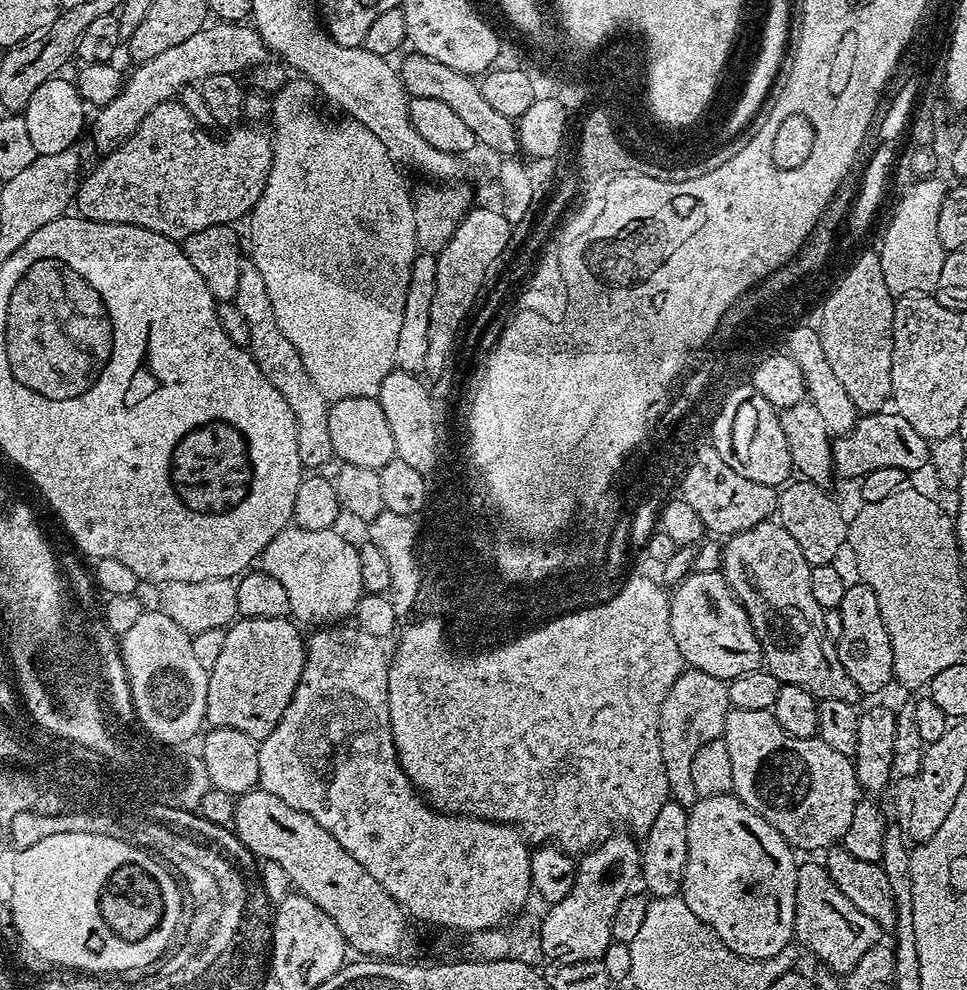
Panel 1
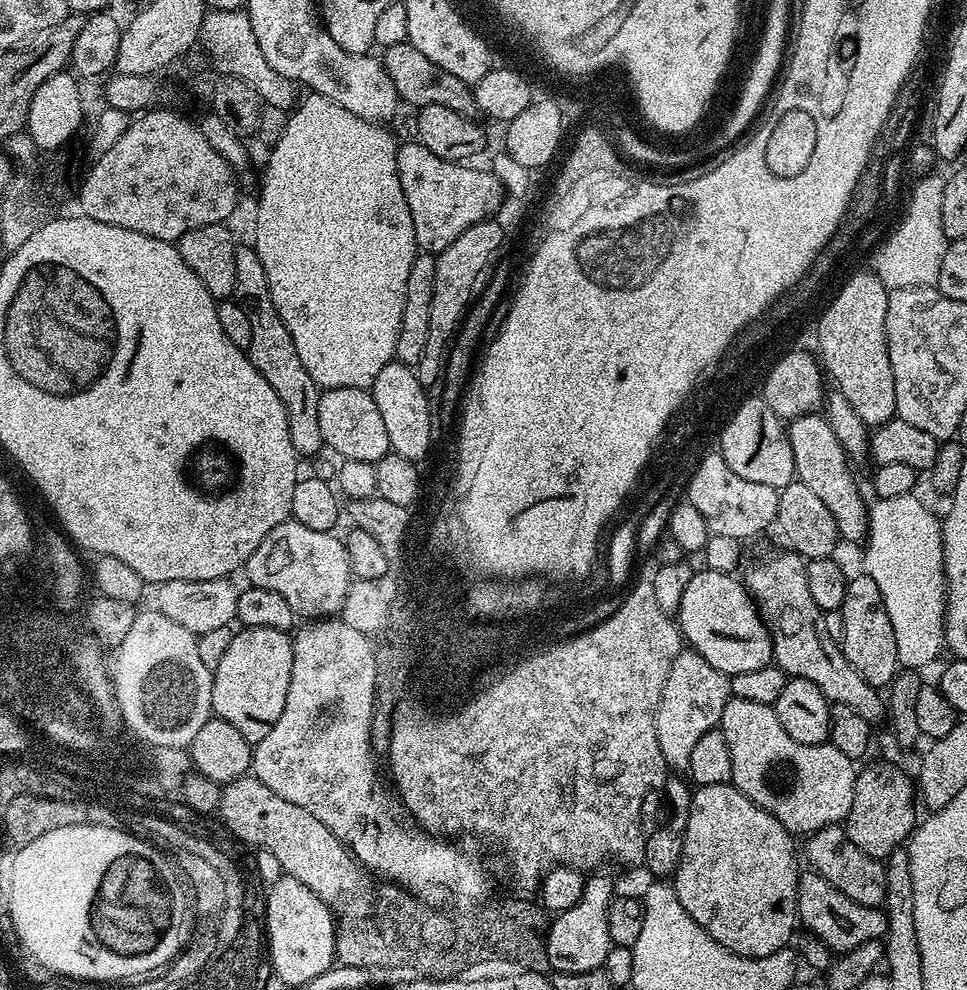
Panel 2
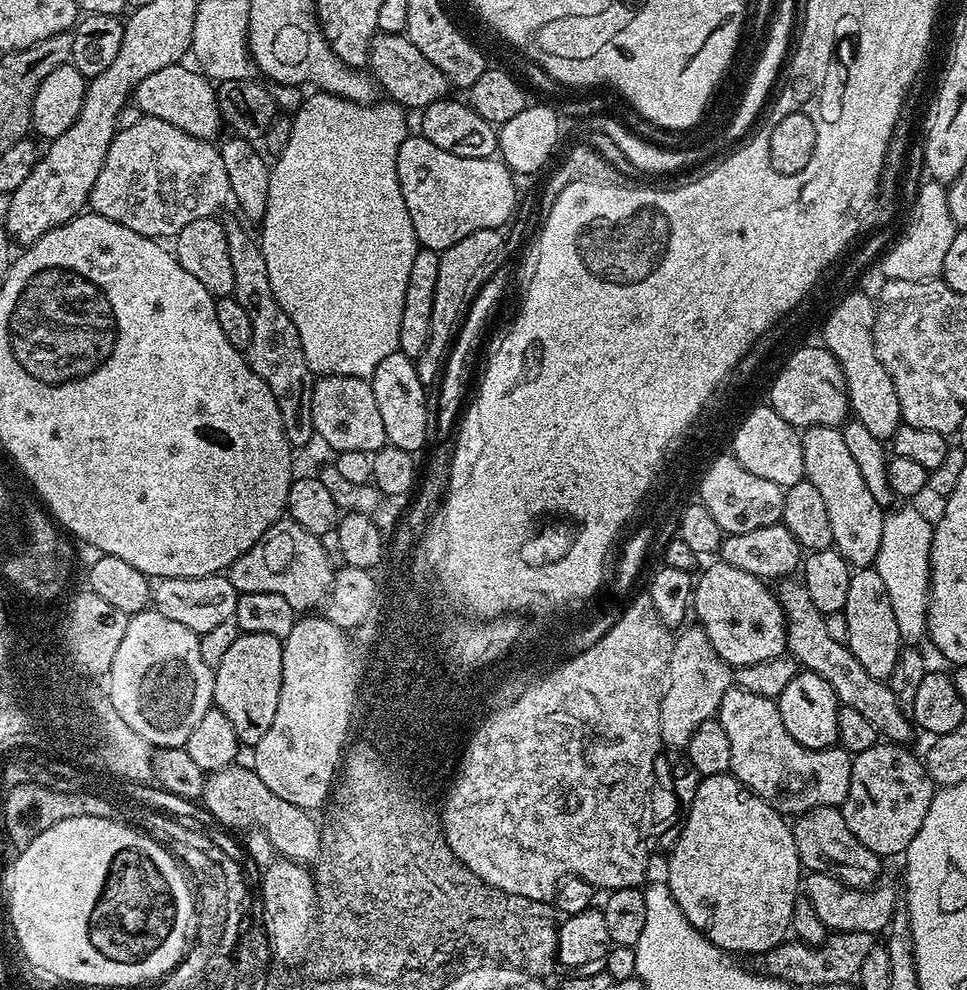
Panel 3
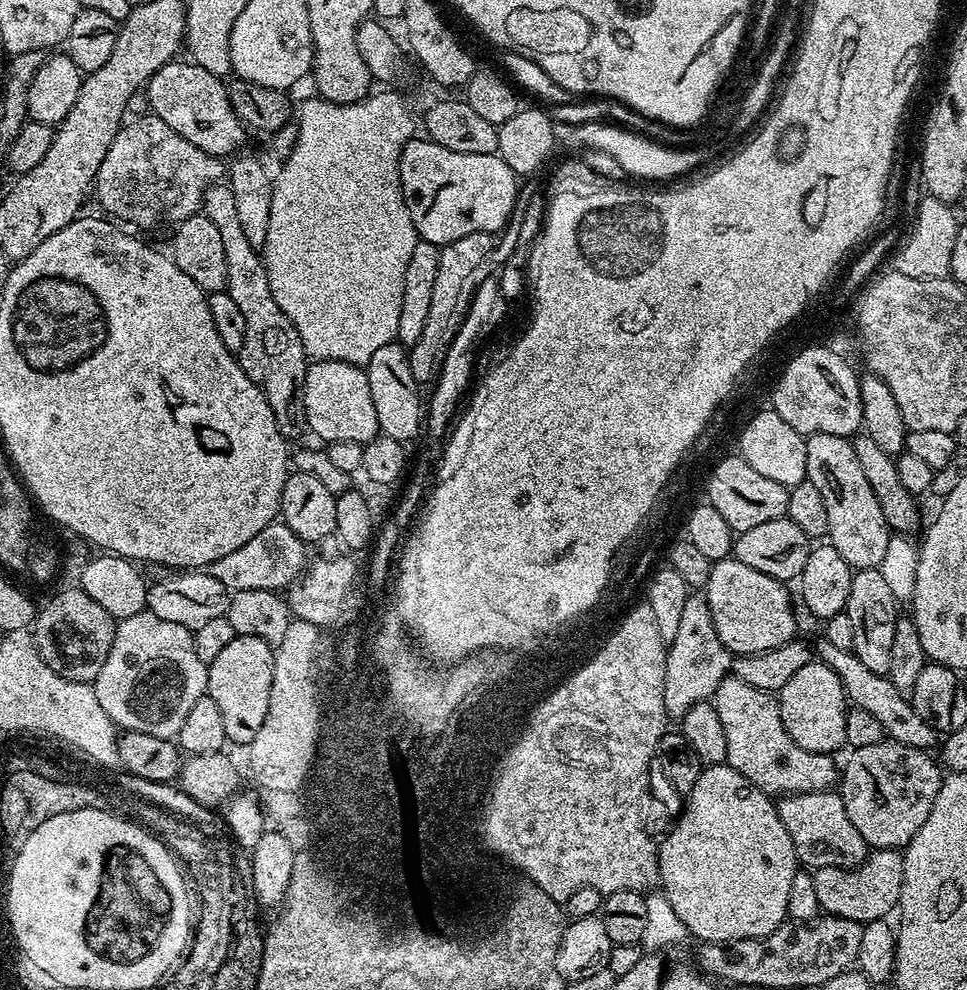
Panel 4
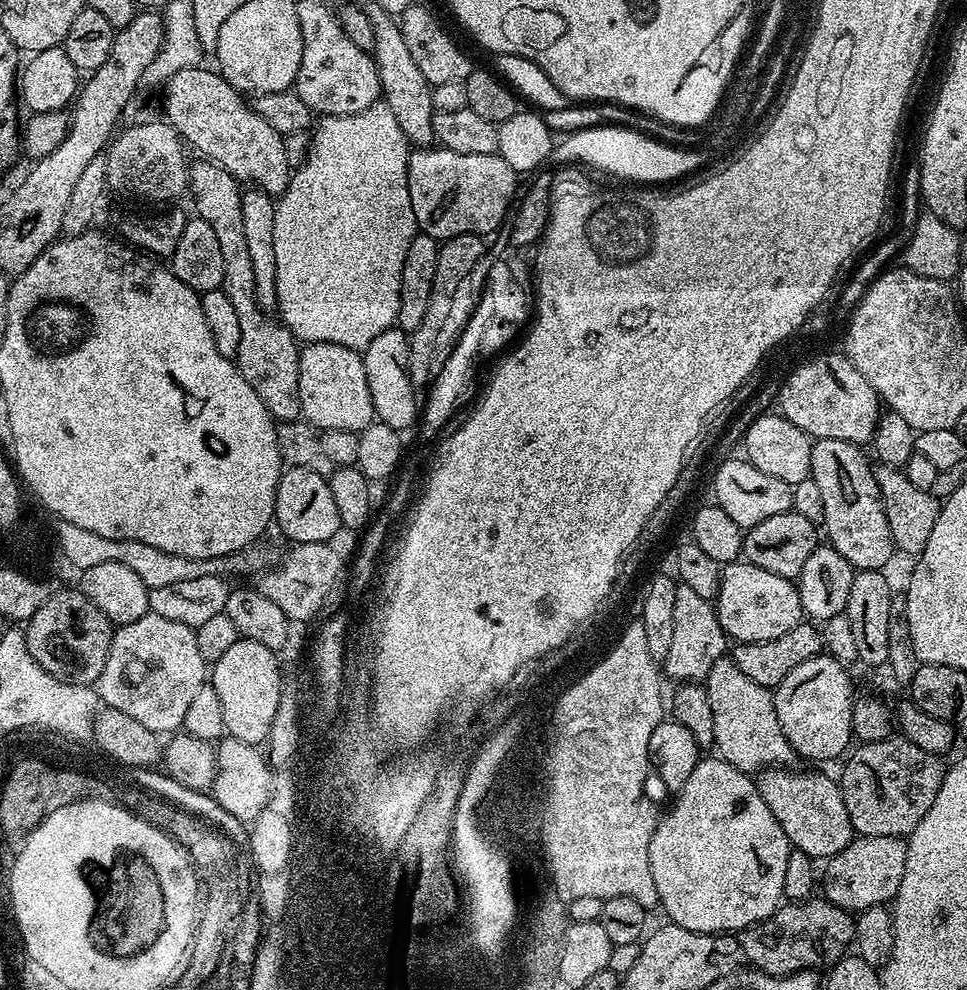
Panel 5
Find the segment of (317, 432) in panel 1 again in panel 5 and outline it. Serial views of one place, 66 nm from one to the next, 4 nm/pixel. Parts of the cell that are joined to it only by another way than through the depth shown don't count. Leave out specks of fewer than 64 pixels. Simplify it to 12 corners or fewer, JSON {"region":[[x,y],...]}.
{"region":[[210,160],[188,170],[195,215],[222,250],[238,314],[234,363],[273,420],[301,419],[300,348],[254,294],[242,184]]}

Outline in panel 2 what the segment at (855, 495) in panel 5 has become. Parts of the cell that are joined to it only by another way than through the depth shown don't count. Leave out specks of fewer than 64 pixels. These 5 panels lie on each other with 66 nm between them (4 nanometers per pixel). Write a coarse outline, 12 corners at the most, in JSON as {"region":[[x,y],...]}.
{"region":[[819,411],[787,425],[796,480],[863,541],[869,505]]}

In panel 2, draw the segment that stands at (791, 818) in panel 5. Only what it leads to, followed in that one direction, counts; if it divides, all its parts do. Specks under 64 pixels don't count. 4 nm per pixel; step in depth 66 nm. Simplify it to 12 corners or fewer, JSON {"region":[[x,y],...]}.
{"region":[[840,824],[807,837],[811,871],[846,898],[880,908],[883,859]]}

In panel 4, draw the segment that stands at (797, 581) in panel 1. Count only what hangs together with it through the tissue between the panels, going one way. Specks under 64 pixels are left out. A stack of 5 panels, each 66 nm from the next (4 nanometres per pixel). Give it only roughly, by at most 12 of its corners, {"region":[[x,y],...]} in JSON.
{"region":[[821,639],[819,663],[845,697],[878,718],[887,739],[932,750],[936,729],[887,676]]}

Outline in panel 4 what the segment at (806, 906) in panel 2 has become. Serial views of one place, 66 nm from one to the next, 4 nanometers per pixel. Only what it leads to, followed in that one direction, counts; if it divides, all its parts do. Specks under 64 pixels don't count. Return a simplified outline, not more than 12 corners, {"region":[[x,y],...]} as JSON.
{"region":[[904,853],[811,873],[821,913],[865,925],[897,911]]}

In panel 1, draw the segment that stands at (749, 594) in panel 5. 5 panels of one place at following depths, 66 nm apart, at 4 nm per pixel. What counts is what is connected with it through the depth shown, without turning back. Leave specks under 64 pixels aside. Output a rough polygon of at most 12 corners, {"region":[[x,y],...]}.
{"region":[[719,571],[671,589],[674,646],[727,682],[762,667],[750,618]]}

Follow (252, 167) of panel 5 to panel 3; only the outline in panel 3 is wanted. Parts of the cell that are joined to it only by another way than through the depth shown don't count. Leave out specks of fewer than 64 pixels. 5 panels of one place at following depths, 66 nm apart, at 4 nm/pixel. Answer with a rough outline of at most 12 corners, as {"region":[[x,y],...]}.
{"region":[[171,64],[136,84],[134,105],[194,138],[222,129],[217,89]]}

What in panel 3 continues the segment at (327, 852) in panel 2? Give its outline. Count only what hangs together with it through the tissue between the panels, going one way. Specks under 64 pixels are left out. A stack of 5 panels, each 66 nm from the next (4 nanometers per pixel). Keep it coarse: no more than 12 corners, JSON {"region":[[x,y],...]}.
{"region":[[237,762],[204,777],[202,807],[225,829],[264,832],[308,866],[320,829]]}

